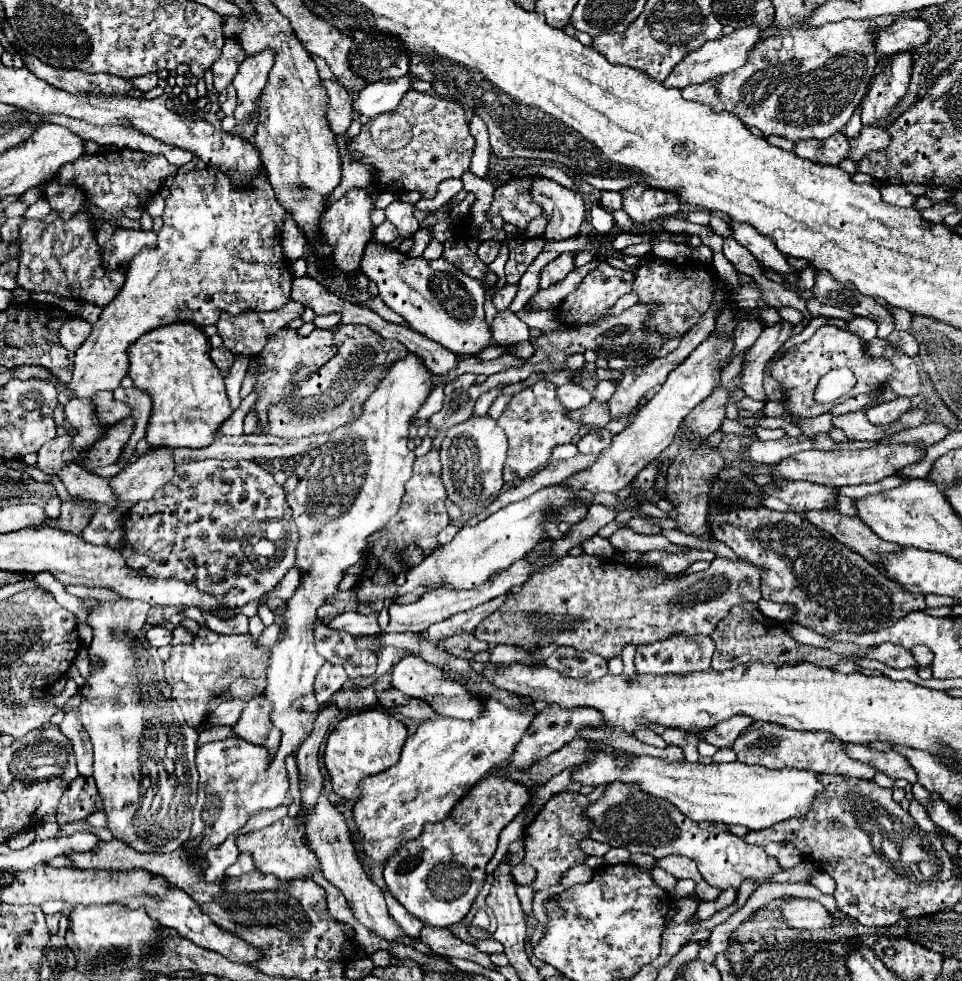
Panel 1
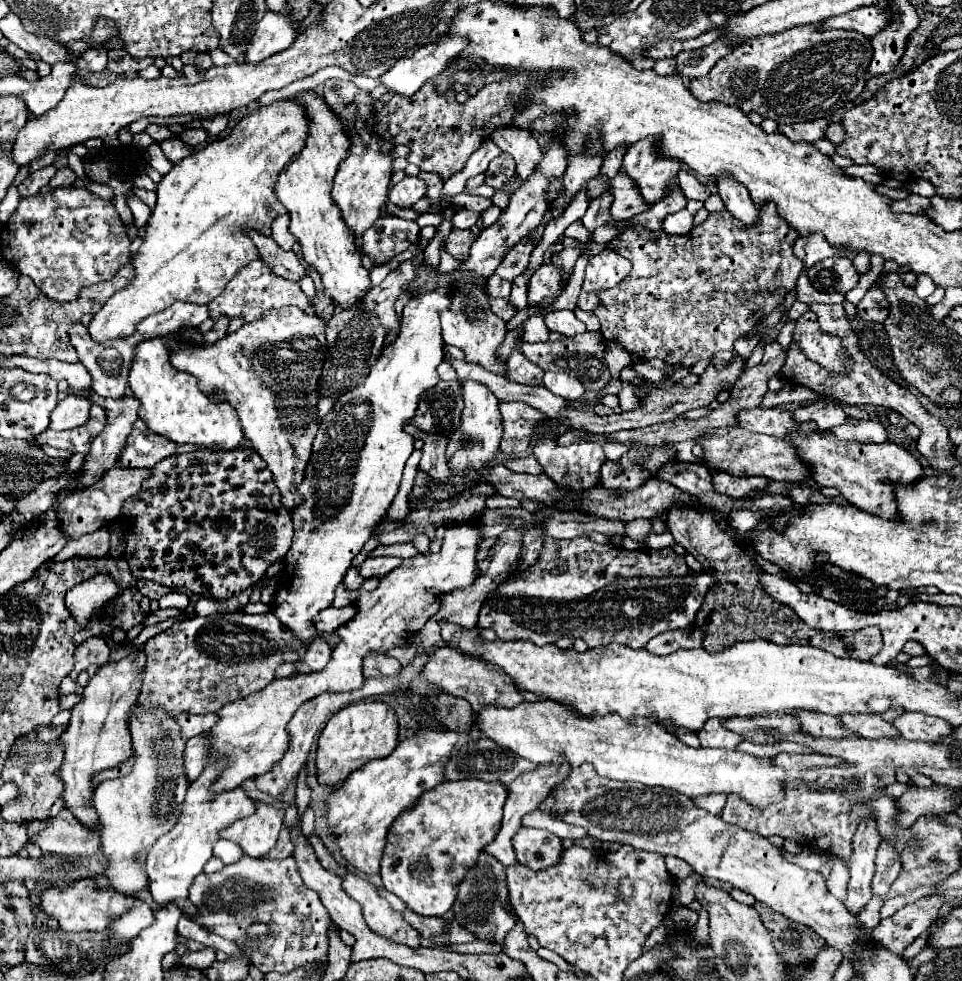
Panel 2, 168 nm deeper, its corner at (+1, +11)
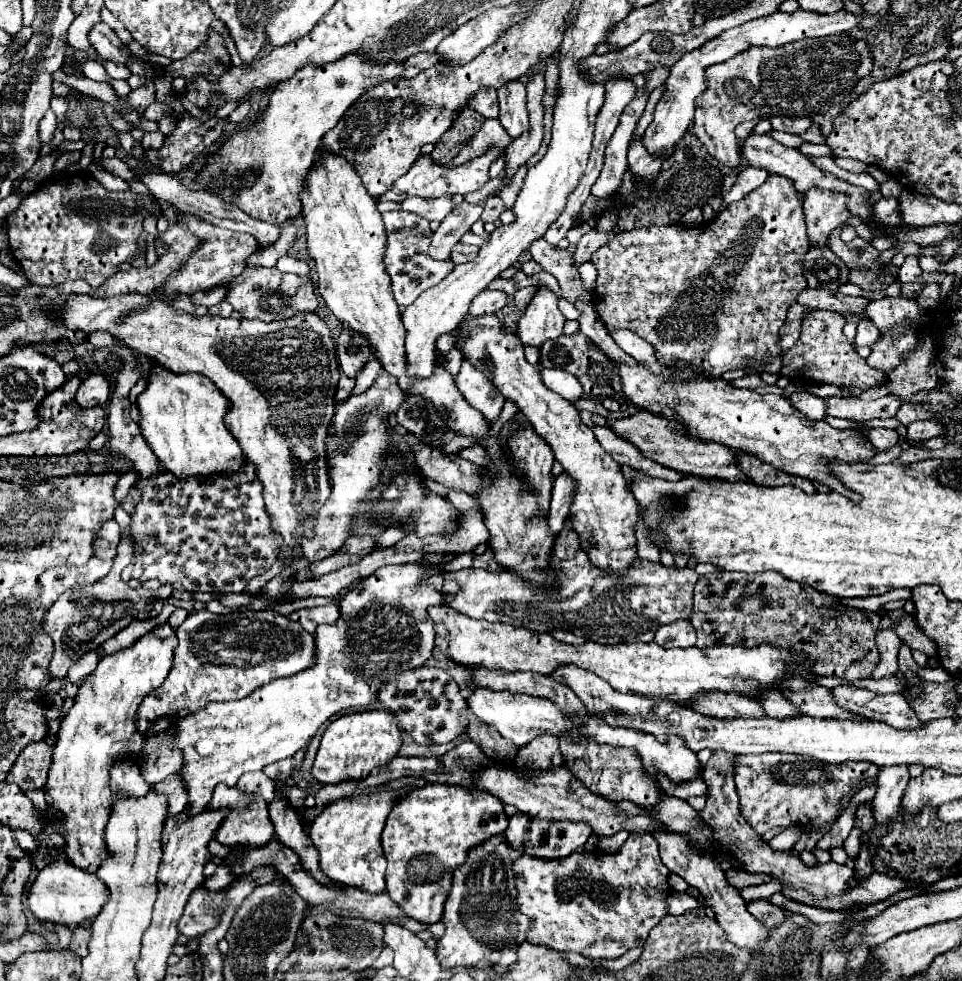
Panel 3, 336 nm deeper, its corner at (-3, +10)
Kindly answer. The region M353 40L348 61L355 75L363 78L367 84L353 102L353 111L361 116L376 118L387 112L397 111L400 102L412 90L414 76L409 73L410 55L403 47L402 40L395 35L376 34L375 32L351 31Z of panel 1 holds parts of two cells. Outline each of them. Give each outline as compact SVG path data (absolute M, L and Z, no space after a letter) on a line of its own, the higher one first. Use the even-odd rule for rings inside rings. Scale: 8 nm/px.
M351 31L353 40L348 61L355 75L363 78L367 85L378 83L379 80L397 79L409 74L410 55L403 47L402 40L395 35L376 34L375 32Z
M409 73L397 79L379 80L378 83L365 86L353 102L353 111L370 119L397 111L400 102L412 90L412 80L414 76Z

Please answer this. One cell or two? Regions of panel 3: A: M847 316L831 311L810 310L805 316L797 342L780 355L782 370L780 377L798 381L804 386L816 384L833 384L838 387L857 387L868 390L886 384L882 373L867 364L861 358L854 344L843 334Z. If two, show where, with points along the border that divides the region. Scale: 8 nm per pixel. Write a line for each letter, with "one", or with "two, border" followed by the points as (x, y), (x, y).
A: one

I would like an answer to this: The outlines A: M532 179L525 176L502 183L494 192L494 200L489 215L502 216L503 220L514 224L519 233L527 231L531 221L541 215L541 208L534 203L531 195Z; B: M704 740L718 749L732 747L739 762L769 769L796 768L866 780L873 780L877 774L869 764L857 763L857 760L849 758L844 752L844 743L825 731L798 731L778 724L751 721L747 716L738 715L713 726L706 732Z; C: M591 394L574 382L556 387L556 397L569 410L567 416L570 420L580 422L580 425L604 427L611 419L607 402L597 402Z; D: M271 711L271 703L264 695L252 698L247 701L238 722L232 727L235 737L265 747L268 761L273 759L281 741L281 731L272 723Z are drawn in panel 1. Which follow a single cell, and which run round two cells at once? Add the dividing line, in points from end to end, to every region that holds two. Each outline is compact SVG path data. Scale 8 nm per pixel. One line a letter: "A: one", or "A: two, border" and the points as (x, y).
A: one
B: two, border (752, 721), (741, 733), (731, 746)
C: two, border (592, 398), (584, 407), (569, 411)
D: one

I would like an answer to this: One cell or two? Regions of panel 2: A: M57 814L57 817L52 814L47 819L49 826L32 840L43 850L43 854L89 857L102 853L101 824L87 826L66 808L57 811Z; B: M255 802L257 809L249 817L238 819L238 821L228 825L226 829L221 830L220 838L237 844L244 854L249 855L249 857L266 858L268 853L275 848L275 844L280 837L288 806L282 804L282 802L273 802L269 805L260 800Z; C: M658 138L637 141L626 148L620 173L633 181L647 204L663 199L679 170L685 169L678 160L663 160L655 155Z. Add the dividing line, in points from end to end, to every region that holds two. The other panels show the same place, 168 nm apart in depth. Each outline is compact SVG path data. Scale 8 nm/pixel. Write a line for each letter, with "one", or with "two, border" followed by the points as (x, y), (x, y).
A: one
B: one
C: one

